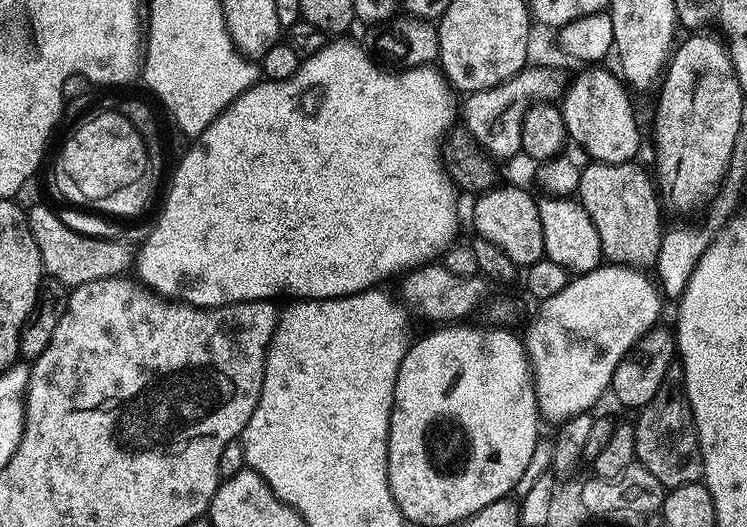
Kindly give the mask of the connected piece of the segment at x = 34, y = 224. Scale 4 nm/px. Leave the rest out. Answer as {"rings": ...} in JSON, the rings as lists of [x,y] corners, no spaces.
{"rings":[[[36,204],[33,208],[29,207],[27,213],[30,234],[34,234],[34,243],[38,246],[38,254],[42,254],[42,266],[45,273],[51,279],[65,284],[69,290],[82,286],[86,282],[98,282],[111,276],[124,276],[127,273],[127,268],[129,271],[133,265],[133,249],[128,249],[120,240],[107,240],[104,236],[87,236],[86,233],[71,228],[66,221],[60,220],[59,214],[51,212],[44,204]]]}

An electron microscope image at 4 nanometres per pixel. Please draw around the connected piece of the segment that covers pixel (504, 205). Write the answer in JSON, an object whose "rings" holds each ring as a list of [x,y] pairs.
{"rings":[[[508,184],[488,189],[487,192],[481,192],[475,197],[476,205],[472,208],[472,224],[479,236],[486,238],[490,242],[494,242],[494,246],[498,246],[498,250],[503,250],[506,258],[510,258],[518,266],[527,266],[545,259],[544,239],[542,238],[542,218],[538,214],[538,206],[536,205],[537,197],[531,196],[524,188],[515,188],[514,185]]]}

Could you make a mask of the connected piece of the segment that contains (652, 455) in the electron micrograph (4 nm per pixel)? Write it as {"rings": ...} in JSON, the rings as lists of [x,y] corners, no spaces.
{"rings":[[[678,362],[670,365],[666,378],[662,378],[662,386],[658,386],[658,394],[650,398],[645,408],[639,409],[637,416],[640,417],[634,420],[634,442],[638,463],[646,466],[646,470],[662,482],[665,490],[701,483],[704,479],[704,459],[696,433],[696,417],[684,386],[684,367]]]}

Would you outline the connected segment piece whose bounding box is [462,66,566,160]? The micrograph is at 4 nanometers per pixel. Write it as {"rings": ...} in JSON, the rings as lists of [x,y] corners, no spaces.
{"rings":[[[525,66],[517,76],[512,76],[493,88],[465,95],[462,100],[462,124],[489,157],[508,160],[520,156],[520,123],[528,105],[533,102],[556,102],[566,91],[566,76],[558,69]]]}

